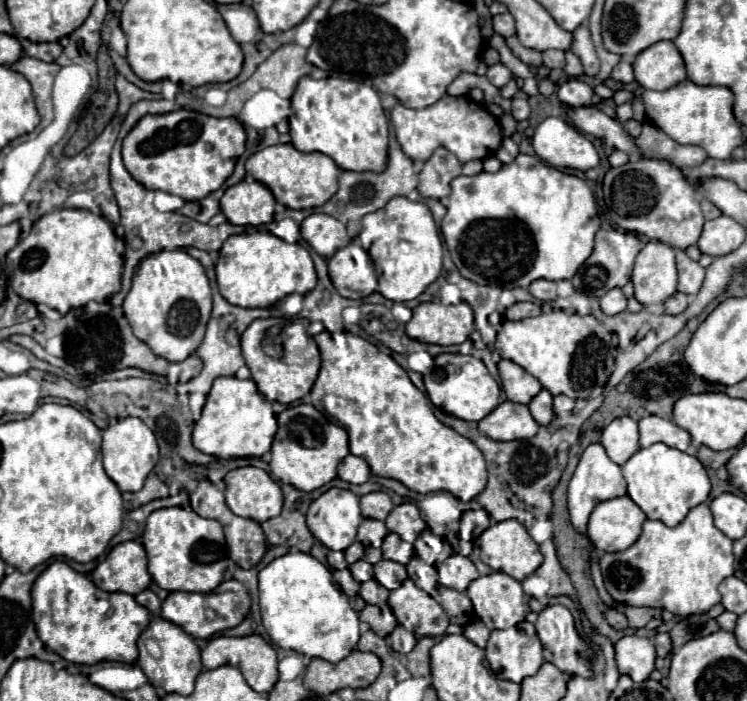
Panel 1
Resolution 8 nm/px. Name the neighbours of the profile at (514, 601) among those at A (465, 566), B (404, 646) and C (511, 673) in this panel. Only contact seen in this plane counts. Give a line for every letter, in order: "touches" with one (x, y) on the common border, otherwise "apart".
A: touches (471, 582)
B: apart
C: touches (509, 627)

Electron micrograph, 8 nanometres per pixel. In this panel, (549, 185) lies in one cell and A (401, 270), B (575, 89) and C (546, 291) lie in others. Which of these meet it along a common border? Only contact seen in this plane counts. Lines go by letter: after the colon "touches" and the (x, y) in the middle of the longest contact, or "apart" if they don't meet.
A: touches (442, 241)
B: apart
C: touches (541, 278)

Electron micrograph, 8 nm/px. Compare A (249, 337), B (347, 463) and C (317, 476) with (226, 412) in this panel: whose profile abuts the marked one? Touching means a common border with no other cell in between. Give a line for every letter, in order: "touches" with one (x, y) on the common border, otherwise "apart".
A: touches (259, 391)
B: apart
C: touches (275, 435)

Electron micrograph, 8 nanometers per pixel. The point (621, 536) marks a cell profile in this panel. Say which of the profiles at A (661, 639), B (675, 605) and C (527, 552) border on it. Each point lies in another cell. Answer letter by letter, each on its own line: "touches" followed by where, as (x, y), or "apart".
A: apart
B: touches (630, 544)
C: apart

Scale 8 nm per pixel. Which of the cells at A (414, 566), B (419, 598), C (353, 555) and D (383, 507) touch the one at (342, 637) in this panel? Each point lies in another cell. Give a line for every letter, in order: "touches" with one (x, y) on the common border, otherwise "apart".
A: apart
B: apart
C: apart
D: apart

